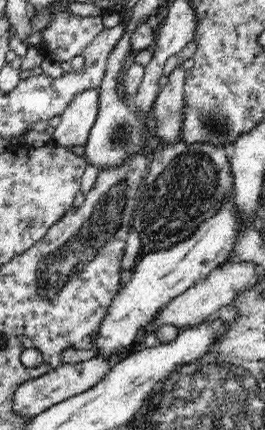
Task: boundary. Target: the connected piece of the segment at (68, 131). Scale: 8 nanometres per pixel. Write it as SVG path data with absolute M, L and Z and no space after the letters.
M98 88L78 93L62 110L60 124L54 128L52 141L69 148L85 146L97 115Z

